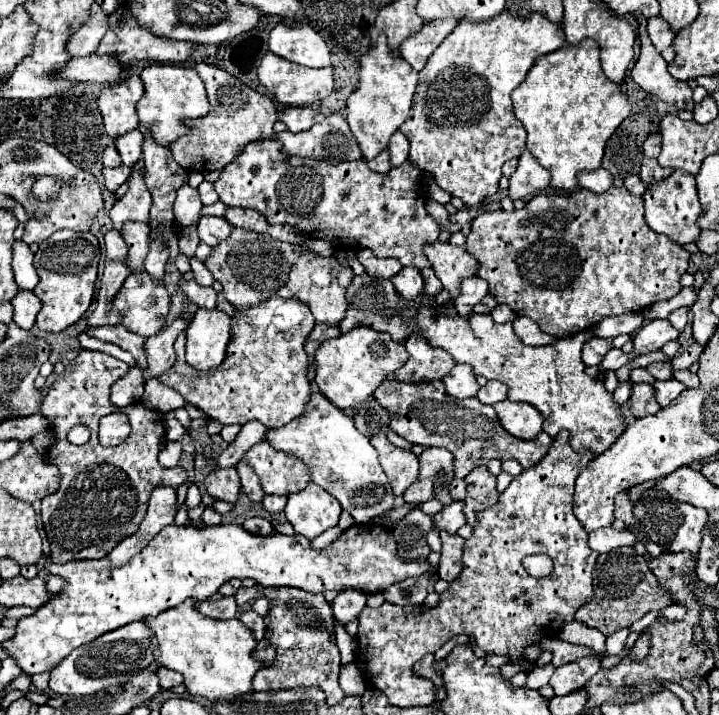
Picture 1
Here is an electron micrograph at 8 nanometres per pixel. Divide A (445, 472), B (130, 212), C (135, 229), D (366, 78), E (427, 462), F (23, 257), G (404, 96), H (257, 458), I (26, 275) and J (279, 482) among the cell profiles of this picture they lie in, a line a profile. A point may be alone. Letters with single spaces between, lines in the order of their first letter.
A E
B
C
D G
F I
H J

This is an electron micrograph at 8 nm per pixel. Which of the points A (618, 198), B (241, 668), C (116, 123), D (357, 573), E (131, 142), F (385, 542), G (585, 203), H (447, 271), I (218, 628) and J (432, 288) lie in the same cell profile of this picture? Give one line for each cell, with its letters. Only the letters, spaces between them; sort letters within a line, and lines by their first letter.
A G
B I
C
D F
E
H
J

